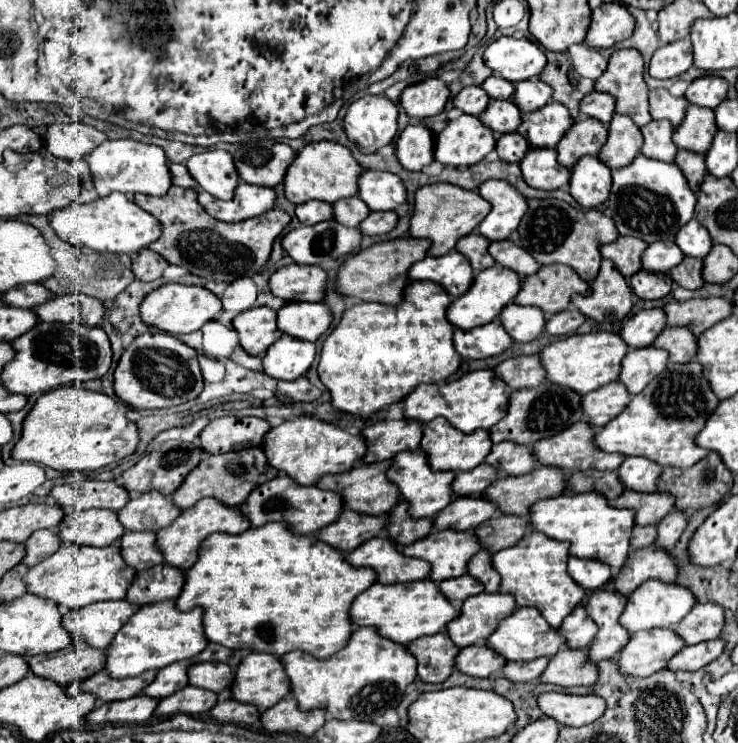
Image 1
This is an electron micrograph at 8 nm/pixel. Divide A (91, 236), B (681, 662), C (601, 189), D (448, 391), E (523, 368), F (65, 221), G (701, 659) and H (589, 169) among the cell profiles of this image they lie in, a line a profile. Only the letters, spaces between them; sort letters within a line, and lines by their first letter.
A F
B G
C H
D
E

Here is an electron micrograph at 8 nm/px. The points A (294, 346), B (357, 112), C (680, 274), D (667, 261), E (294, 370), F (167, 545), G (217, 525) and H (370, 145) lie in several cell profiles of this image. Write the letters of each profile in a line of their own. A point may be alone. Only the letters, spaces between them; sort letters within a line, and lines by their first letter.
A E
B H
C
D
F G

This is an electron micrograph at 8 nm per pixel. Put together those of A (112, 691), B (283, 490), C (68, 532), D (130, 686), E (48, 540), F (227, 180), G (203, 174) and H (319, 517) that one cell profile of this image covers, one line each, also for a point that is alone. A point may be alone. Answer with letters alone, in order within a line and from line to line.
A D
B H
C
E
F G

